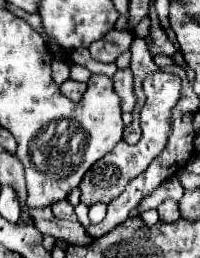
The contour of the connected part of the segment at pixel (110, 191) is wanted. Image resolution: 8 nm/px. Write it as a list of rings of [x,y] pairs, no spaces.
[[[152,72],[146,76],[144,84],[142,84],[142,90],[146,94],[146,104],[142,106],[140,112],[140,126],[142,130],[142,138],[138,144],[130,146],[126,142],[118,142],[116,148],[100,158],[86,174],[84,174],[84,180],[80,182],[80,200],[86,204],[86,206],[92,206],[96,202],[108,202],[112,198],[116,198],[124,186],[136,178],[138,174],[142,174],[148,164],[164,150],[166,146],[166,138],[168,138],[168,130],[170,130],[170,108],[176,104],[178,96],[180,96],[180,80],[178,76],[174,74],[168,74],[168,72]]]

